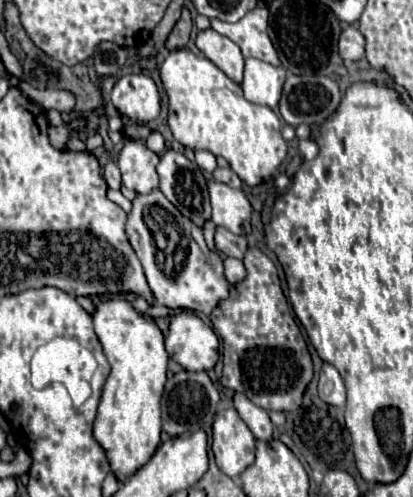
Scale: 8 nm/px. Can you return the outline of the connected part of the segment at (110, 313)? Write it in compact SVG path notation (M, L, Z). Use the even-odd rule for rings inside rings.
M98 298L94 300L94 308L94 330L112 366L102 390L94 438L106 448L110 468L118 480L126 480L152 458L160 444L160 398L166 384L168 354L164 350L164 334L156 320L138 312L130 300Z

